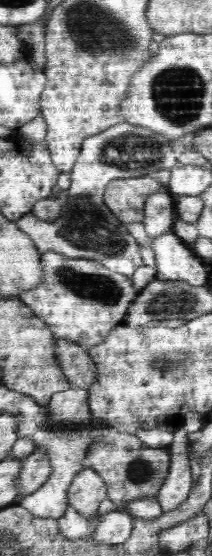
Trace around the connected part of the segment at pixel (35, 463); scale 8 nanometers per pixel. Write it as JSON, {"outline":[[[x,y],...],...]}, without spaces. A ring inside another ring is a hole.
{"outline":[[[36,449],[22,461],[22,469],[18,475],[18,492],[20,492],[18,500],[40,489],[48,475],[49,460],[45,457],[43,450]]]}

